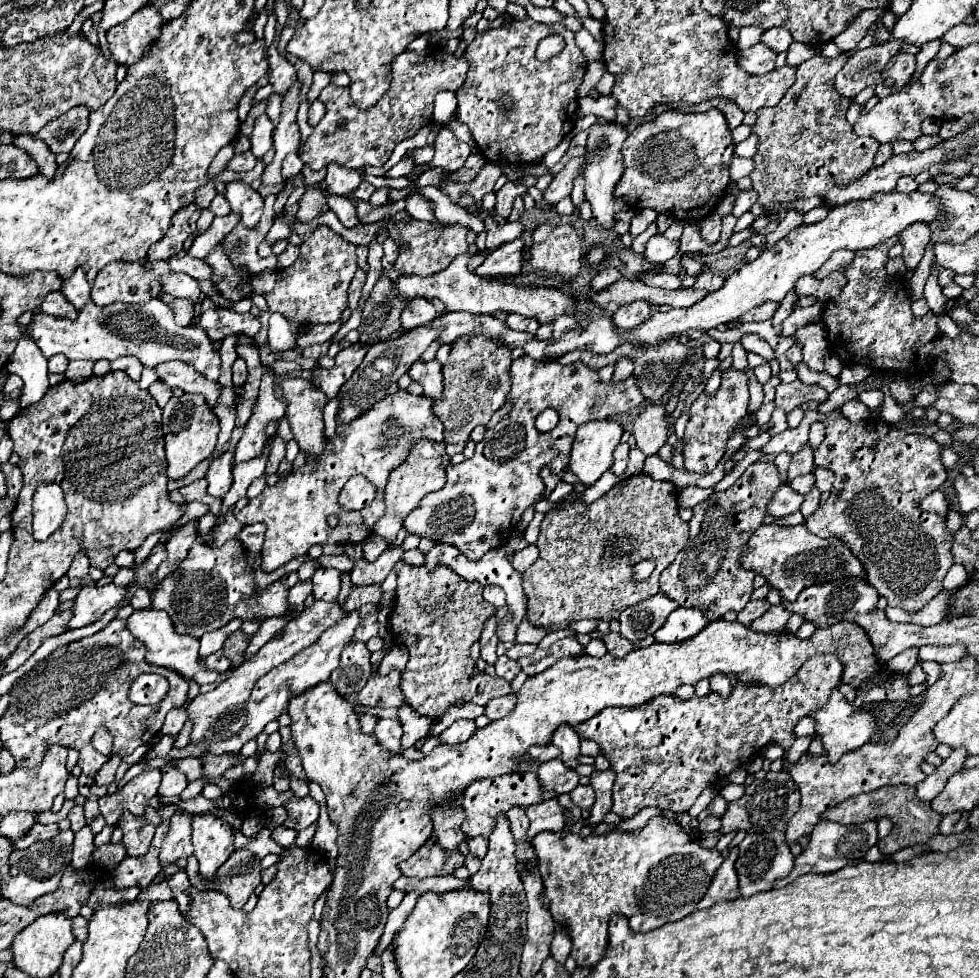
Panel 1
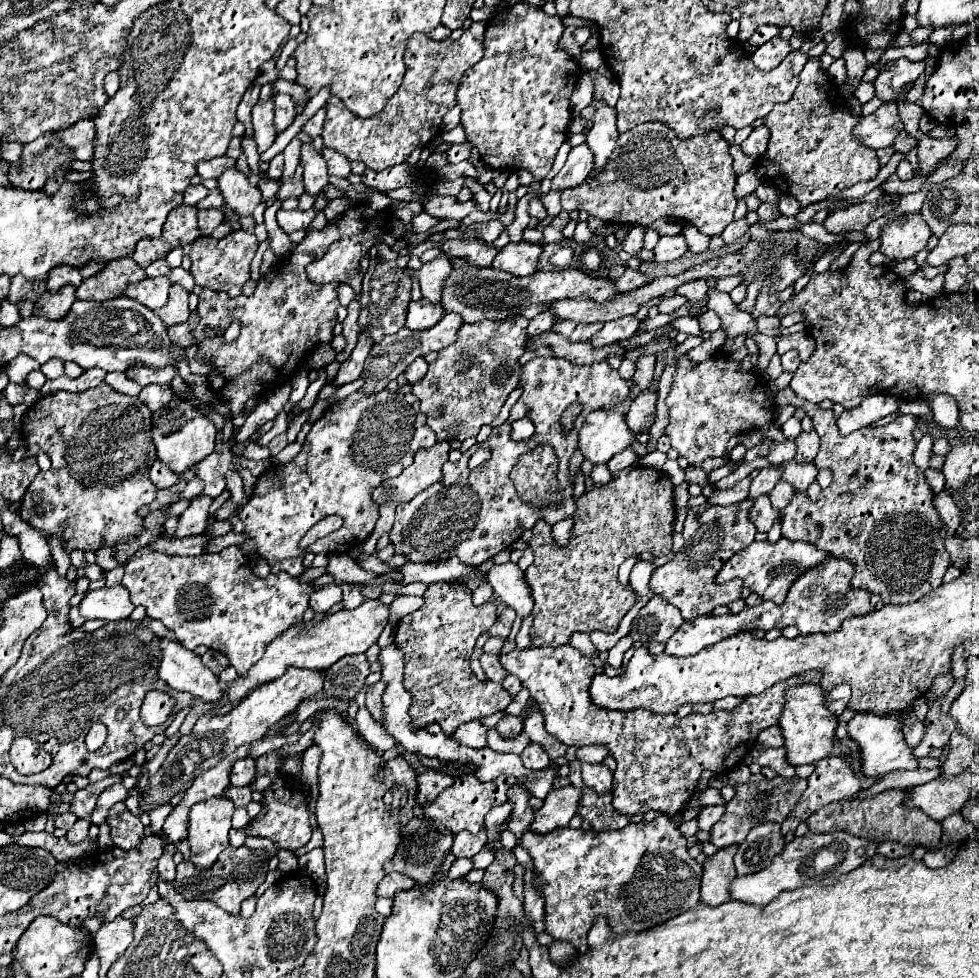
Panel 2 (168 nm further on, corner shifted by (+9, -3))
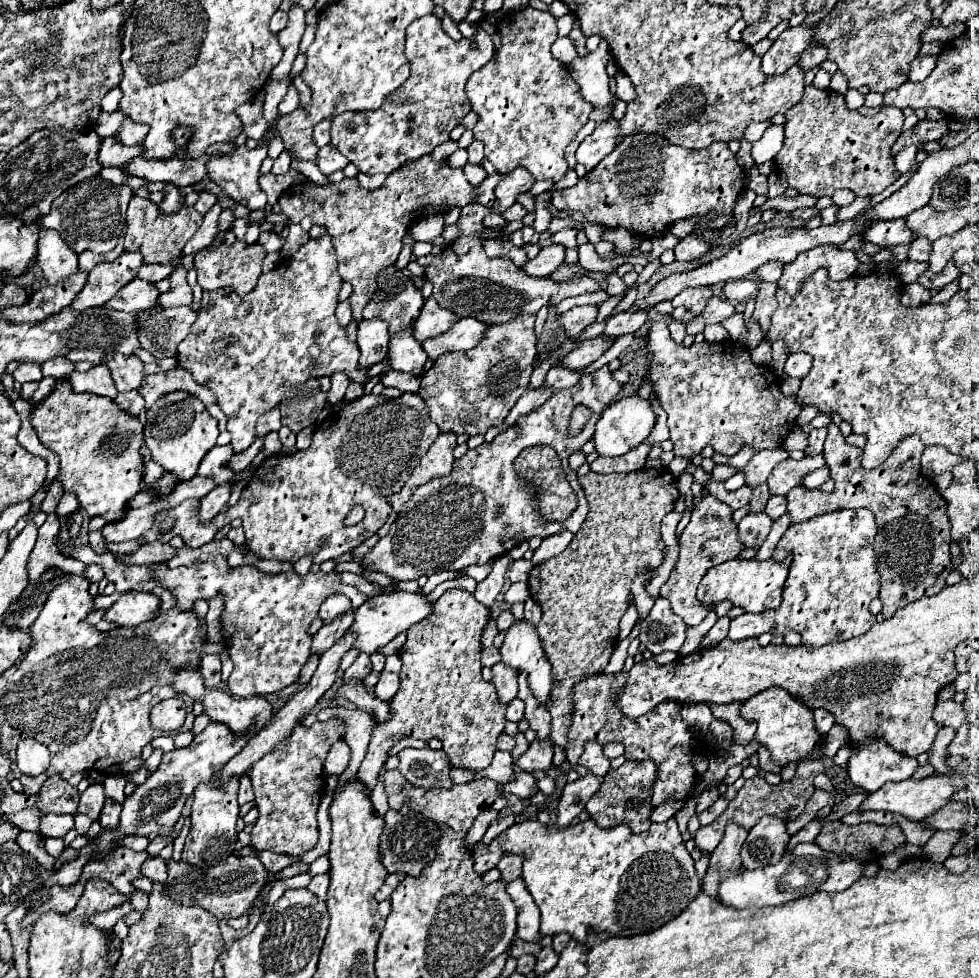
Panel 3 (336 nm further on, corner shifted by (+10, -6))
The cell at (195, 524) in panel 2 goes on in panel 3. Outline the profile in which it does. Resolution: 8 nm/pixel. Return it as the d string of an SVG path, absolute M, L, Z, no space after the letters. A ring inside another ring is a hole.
M232 480L218 484L210 494L206 494L200 500L200 520L210 522L224 508L224 504L230 498L230 492L232 492Z

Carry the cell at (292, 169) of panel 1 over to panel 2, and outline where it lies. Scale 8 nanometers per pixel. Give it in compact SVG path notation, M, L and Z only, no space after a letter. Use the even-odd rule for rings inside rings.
M279 153L271 159L269 169L267 169L267 177L269 179L281 179L281 173L283 173L283 153Z

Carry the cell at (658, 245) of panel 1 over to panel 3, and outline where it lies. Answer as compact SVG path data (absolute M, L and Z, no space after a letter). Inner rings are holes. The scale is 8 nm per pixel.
M692 232L690 236L686 236L684 240L678 242L678 246L674 248L676 252L676 260L688 262L688 260L696 260L700 256L704 256L710 250L710 244L702 240L700 232Z

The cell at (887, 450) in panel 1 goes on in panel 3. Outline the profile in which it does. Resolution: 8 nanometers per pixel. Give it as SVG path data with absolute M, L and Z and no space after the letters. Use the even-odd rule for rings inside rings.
M828 426L828 438L824 444L824 458L836 482L836 490L826 494L818 489L792 488L786 494L788 514L792 522L808 520L816 514L842 508L868 508L876 516L876 560L878 572L882 576L880 600L884 604L882 616L892 618L902 606L920 600L924 596L934 596L946 586L946 576L950 574L950 522L946 514L946 502L938 494L936 486L920 474L920 456L924 452L924 442L920 438L904 438L892 458L888 458L876 470L862 468L862 450L848 444L838 426Z

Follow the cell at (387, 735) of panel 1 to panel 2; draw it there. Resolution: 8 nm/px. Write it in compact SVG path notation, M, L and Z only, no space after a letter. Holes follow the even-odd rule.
M379 681L379 683L369 687L367 699L365 699L365 707L369 709L369 713L371 713L371 717L375 719L377 725L383 725L383 711L381 711L381 707L383 707L383 703L381 703L383 691L385 691L385 683Z

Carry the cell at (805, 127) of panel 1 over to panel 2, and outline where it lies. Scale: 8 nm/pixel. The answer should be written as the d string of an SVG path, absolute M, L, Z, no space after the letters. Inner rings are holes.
M801 71L793 97L787 103L777 103L763 119L771 137L757 165L765 169L767 181L781 194L797 199L801 207L825 201L859 181L873 179L879 171L875 151L853 139L853 123L857 117L849 113L829 75L825 71Z

